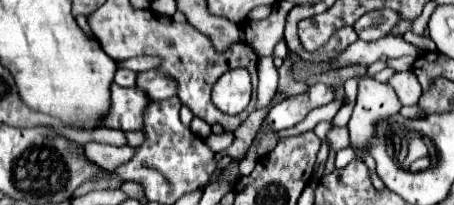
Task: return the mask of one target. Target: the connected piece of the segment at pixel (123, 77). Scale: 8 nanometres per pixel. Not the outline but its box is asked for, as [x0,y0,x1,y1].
[114,68,136,88]

